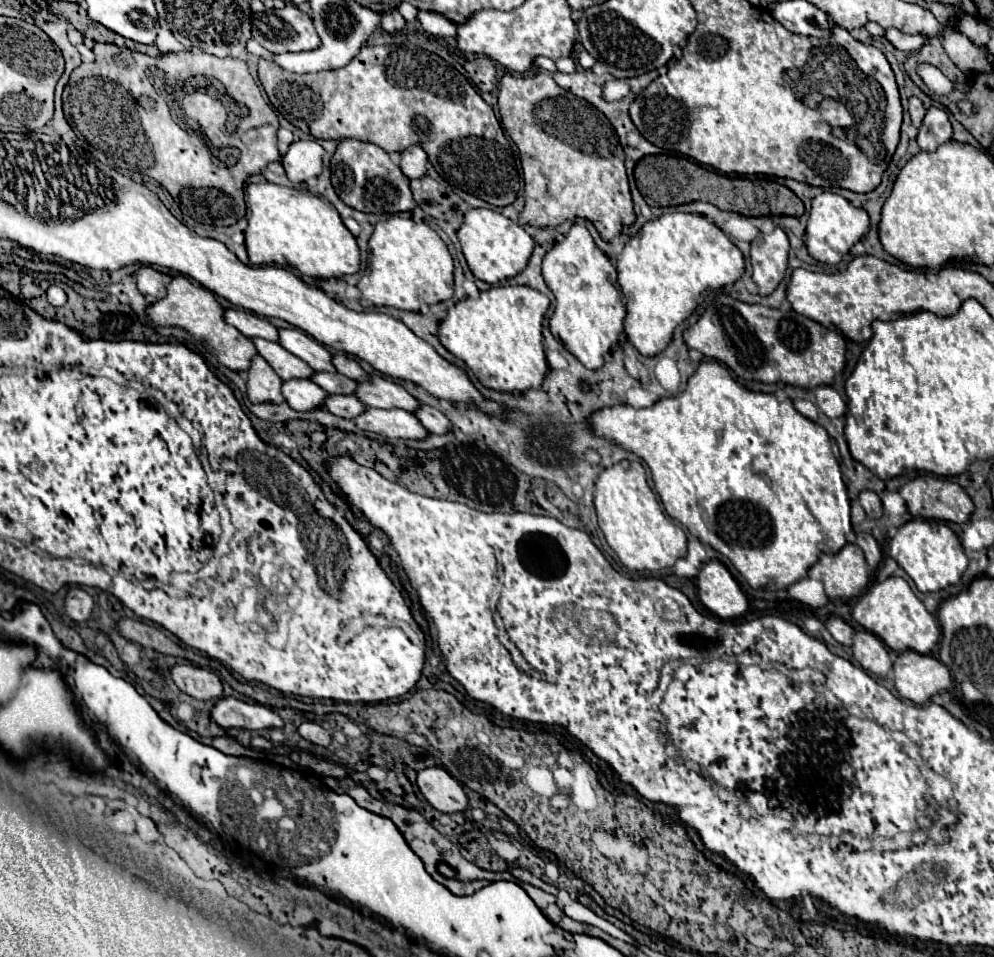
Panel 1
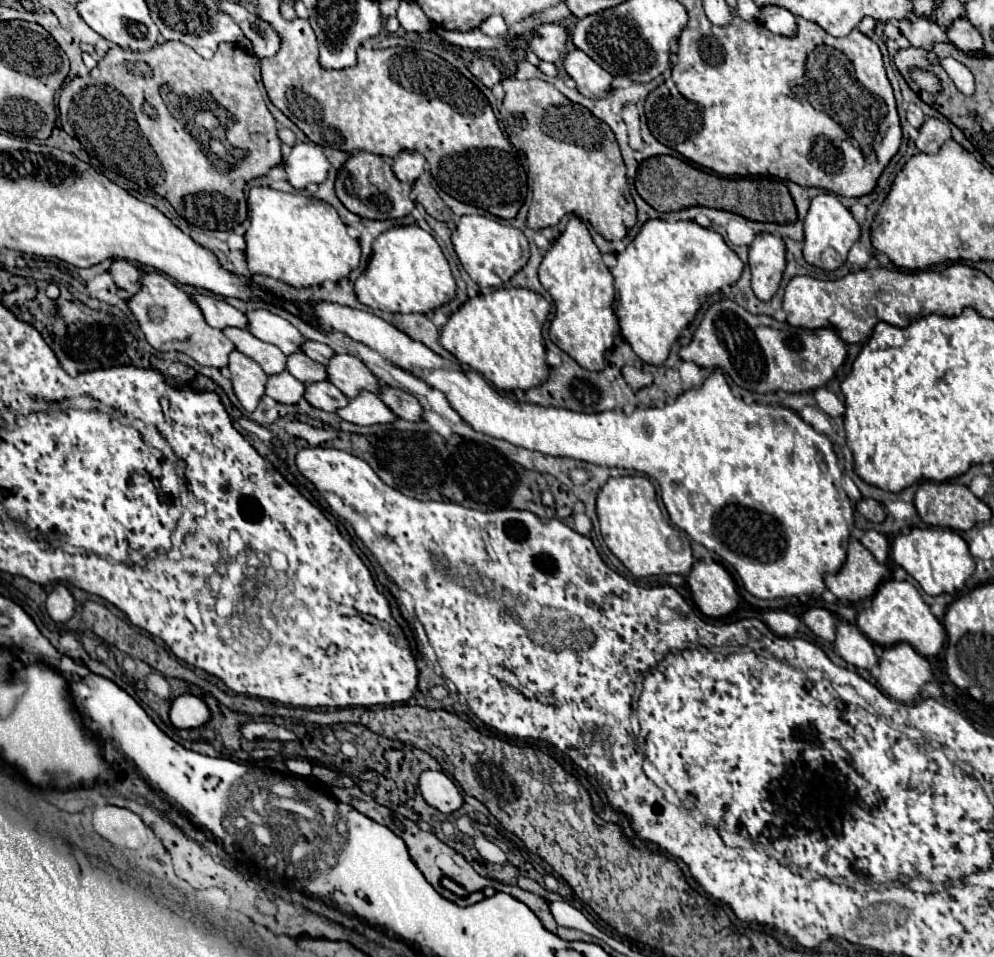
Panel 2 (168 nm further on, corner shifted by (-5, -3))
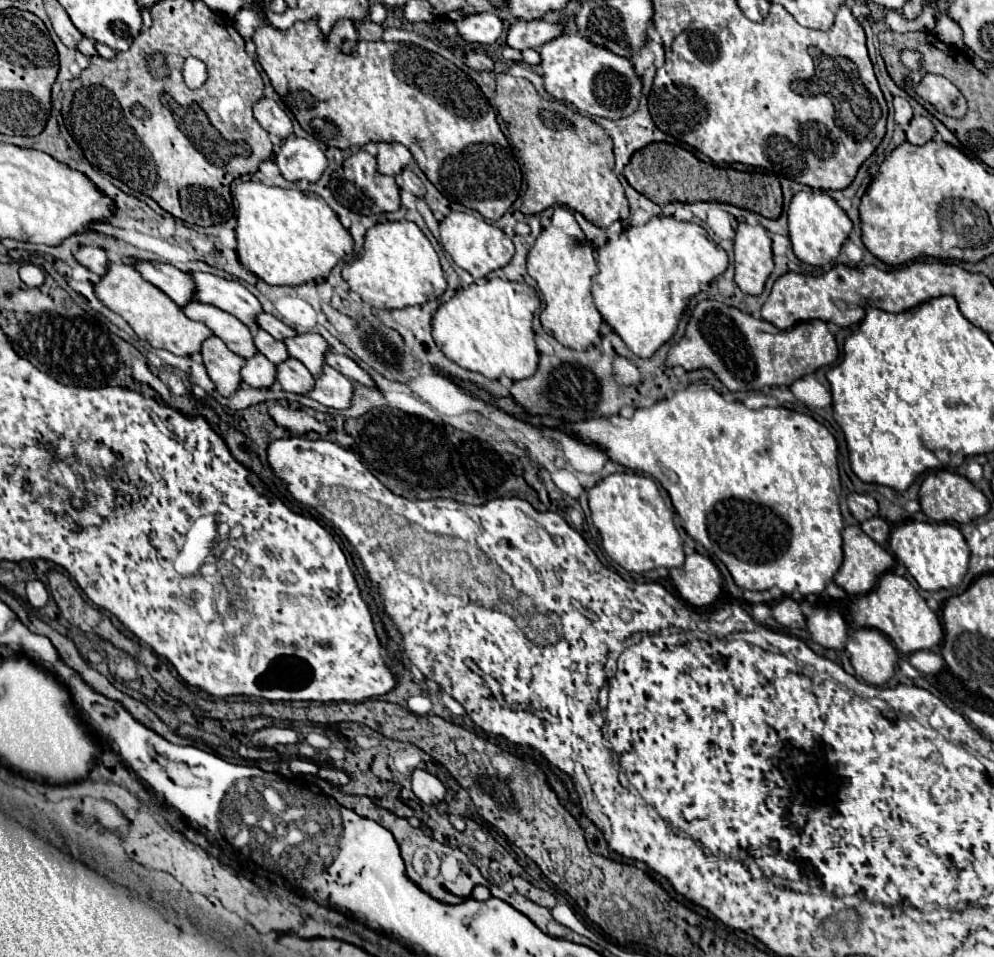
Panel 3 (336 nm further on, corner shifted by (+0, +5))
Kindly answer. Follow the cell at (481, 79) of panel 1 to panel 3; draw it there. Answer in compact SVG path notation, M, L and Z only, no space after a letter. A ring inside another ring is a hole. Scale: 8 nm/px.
M470 53L466 63L476 71L492 71L494 69L494 61L484 53Z

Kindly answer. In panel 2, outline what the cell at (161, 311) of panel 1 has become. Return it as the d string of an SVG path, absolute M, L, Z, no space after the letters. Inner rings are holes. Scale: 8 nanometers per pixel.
M143 273L141 291L129 299L129 307L141 325L147 341L159 351L183 351L199 365L211 365L223 369L229 365L229 353L235 349L221 329L213 329L205 323L201 309L193 303L191 295L173 285L161 273Z

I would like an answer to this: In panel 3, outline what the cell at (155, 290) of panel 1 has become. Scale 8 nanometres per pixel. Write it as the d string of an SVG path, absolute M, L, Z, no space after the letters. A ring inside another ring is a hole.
M82 245L76 253L74 253L74 259L84 265L86 269L90 269L92 273L96 275L104 275L106 273L106 265L108 265L108 257L104 253L104 249L100 247L86 247Z

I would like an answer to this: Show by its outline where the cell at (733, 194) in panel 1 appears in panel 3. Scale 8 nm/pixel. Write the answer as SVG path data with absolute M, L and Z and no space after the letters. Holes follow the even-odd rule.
M650 143L648 147L632 155L630 163L624 167L624 175L638 193L648 197L656 205L666 205L672 201L720 201L760 213L768 219L776 219L782 213L782 189L776 175L760 171L736 171L732 167L716 167L712 163L700 161L692 151L682 145Z

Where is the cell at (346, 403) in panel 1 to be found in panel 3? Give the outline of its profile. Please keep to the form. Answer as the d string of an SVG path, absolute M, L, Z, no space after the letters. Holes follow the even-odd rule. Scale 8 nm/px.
M288 357L284 363L276 365L276 383L284 391L306 395L314 387L314 377L298 359Z

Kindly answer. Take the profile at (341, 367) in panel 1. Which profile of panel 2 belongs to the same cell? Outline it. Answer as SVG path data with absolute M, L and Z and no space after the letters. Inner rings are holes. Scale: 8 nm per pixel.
M307 341L305 345L303 345L303 351L305 351L305 355L307 357L311 357L313 361L317 361L317 363L329 363L329 359L333 357L333 355L337 355L329 345L323 345L323 343L317 343L317 341Z

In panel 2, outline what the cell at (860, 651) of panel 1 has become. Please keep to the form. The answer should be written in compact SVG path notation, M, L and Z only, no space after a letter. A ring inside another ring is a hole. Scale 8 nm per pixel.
M841 621L837 627L837 639L835 639L835 649L839 655L861 669L875 669L877 667L877 653L873 649L873 643L851 623Z

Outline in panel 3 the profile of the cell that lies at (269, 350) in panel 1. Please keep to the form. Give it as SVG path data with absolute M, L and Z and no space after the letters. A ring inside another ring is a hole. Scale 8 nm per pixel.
M198 301L186 303L180 309L184 311L186 317L204 323L216 337L220 337L226 343L226 347L232 353L236 353L244 359L256 355L256 347L254 347L250 329L244 327L244 323L240 323L234 315L228 315L226 311L220 311L218 307L198 303Z

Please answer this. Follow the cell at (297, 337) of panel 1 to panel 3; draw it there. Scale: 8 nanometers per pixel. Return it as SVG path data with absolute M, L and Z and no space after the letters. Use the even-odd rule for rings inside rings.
M190 271L188 275L194 281L194 299L216 305L218 309L238 317L244 325L258 329L254 317L262 313L262 307L244 285L202 271Z

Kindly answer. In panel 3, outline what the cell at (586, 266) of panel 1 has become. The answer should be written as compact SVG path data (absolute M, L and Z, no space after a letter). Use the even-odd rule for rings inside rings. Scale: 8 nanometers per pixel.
M566 207L554 209L550 225L542 229L542 233L536 237L534 245L528 251L526 269L528 275L536 279L538 289L546 303L544 311L540 313L542 329L562 345L576 351L586 351L598 339L598 329L602 323L602 315L594 307L590 293L592 275L596 273L598 267L594 249L588 245L570 209Z

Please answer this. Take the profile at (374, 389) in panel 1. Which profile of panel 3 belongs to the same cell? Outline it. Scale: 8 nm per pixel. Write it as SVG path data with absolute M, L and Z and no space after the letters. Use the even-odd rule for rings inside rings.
M296 333L294 337L286 337L284 345L286 345L288 355L298 359L314 377L322 373L324 353L330 349L322 335L318 335L318 333Z

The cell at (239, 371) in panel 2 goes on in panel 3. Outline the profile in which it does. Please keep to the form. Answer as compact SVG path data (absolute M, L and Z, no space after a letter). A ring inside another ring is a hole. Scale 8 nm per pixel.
M208 337L200 347L200 355L204 359L208 377L216 385L216 391L224 397L232 395L242 381L240 369L244 365L244 359L232 353L218 337Z

